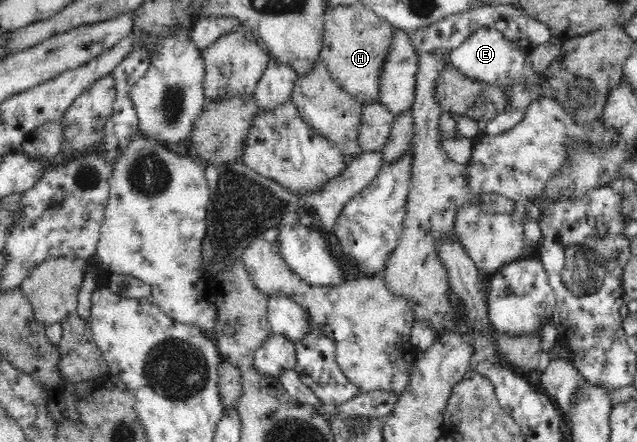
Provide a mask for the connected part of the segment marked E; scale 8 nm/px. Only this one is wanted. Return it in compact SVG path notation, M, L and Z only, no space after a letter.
M479 27L458 47L449 52L449 63L471 79L487 82L505 91L509 104L496 118L483 127L483 133L498 135L511 130L523 120L527 108L542 94L542 74L531 67L530 53L507 40L495 27Z

